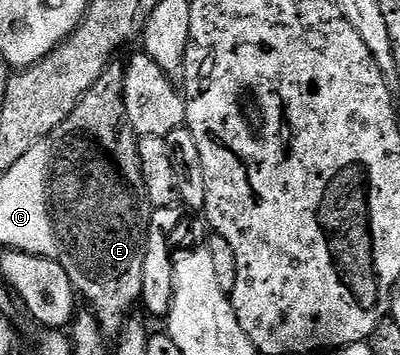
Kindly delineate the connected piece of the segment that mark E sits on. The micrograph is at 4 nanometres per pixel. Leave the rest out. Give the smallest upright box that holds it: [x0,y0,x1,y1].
[47,63,154,339]

